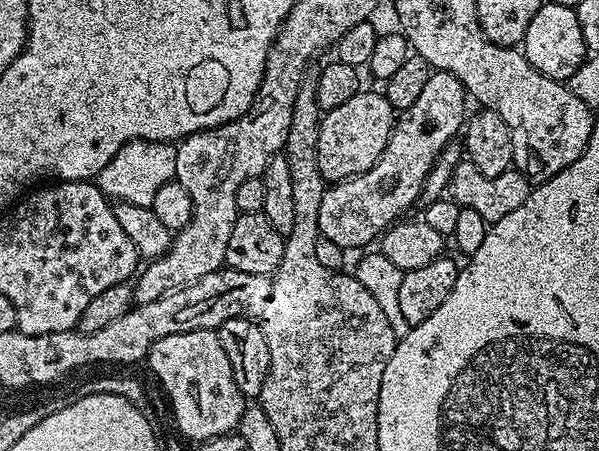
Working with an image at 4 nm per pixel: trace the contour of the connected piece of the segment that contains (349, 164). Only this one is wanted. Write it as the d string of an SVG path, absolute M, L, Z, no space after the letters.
M358 91L352 98L348 98L348 102L344 102L344 106L336 106L336 110L323 115L318 143L318 165L320 174L328 182L347 180L372 170L380 154L384 154L384 146L388 146L396 110L381 91L366 91Z

